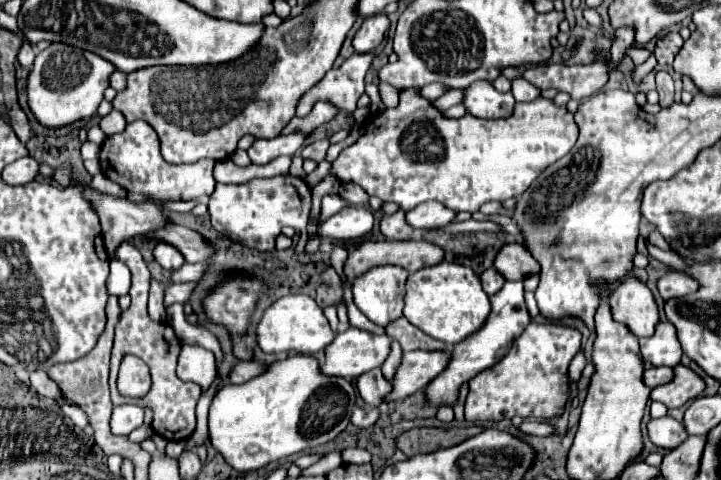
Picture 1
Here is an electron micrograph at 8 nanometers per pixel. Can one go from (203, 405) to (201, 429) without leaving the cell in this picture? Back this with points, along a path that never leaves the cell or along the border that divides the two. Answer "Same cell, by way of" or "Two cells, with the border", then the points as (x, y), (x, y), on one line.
Same cell, by way of (201, 417)

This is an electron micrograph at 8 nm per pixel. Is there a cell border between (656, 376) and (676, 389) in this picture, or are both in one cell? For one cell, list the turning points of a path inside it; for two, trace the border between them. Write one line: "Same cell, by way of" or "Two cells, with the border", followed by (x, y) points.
Two cells, with the border (651, 390), (654, 389), (654, 387), (659, 387), (660, 385), (668, 384), (668, 381), (671, 381), (673, 377), (673, 368)

